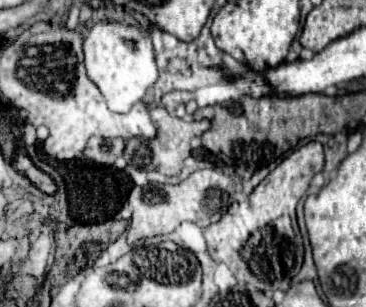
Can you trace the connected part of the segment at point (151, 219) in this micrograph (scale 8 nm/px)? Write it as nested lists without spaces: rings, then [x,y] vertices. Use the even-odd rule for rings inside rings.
[[[213,168],[197,170],[187,180],[183,180],[181,184],[175,184],[175,186],[157,184],[157,182],[147,184],[145,188],[135,186],[127,200],[129,208],[133,212],[127,240],[129,240],[129,244],[135,244],[135,240],[141,240],[141,238],[169,234],[185,220],[195,222],[199,226],[209,226],[211,222],[215,222],[223,216],[223,212],[229,208],[229,204],[233,200],[235,200],[233,178],[221,174]]]

